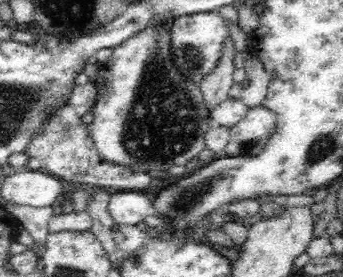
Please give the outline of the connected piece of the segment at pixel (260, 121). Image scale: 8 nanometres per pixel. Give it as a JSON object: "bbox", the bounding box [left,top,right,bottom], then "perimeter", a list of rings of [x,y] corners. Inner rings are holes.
{"bbox":[222,105,277,156],"perimeter":[[[263,105],[251,108],[235,126],[230,128],[230,137],[222,155],[247,156],[259,155],[267,145],[275,130],[277,113]]]}

